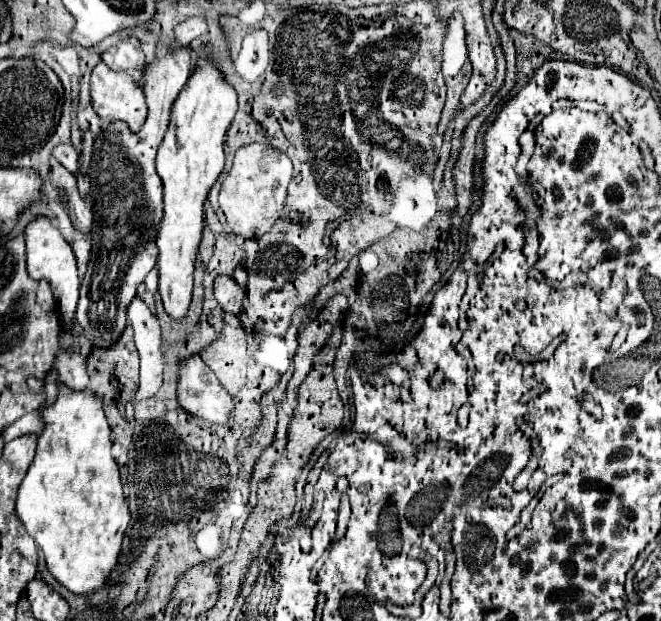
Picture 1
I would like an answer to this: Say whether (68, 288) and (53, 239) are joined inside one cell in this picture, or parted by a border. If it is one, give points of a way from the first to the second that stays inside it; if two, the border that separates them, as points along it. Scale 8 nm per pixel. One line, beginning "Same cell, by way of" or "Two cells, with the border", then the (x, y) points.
Same cell, by way of (53, 264)

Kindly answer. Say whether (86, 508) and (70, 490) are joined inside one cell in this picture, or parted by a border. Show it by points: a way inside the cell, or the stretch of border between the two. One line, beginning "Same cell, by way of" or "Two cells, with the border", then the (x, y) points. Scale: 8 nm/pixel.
Same cell, by way of (74, 502)

